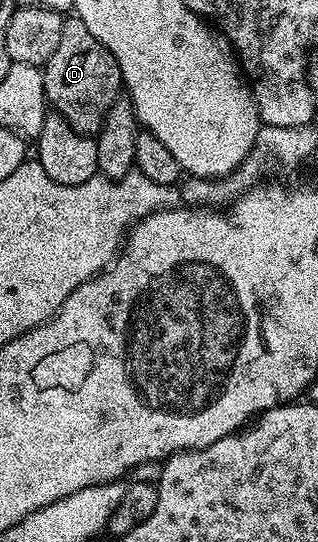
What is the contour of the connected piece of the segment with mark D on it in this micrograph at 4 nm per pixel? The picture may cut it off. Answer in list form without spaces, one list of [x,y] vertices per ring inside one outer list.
[[[77,18],[64,19],[61,40],[47,59],[43,74],[47,103],[67,125],[83,136],[94,137],[103,129],[107,111],[120,99],[125,85],[123,75],[109,50],[93,38],[85,22]]]

